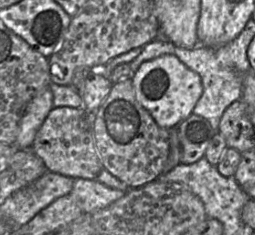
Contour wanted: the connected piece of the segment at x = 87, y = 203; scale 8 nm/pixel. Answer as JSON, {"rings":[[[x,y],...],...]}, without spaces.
{"rings":[[[75,178],[69,193],[84,213],[96,212],[122,198],[124,191],[110,188],[96,179]]]}

